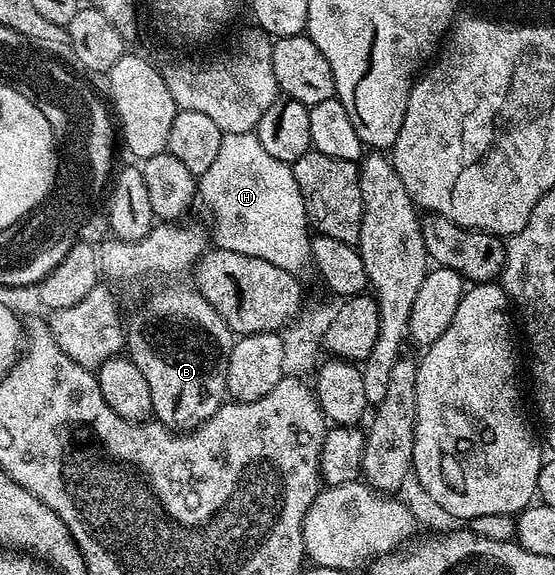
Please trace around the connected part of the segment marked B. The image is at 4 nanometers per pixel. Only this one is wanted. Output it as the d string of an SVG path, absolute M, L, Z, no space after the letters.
M186 224L155 225L154 229L148 232L148 236L144 236L135 242L120 242L117 240L103 241L98 255L101 277L116 291L117 297L120 299L121 309L124 311L125 353L134 361L136 368L140 368L144 380L148 380L148 392L152 392L153 417L161 426L165 426L166 429L175 432L189 432L198 426L203 426L203 424L224 405L224 399L227 397L226 373L228 372L229 354L232 352L236 341L235 334L228 328L228 324L222 319L220 312L216 312L216 308L212 308L212 304L208 304L206 297L199 292L197 285L191 281L192 271L194 267L197 266L198 259L201 258L208 249L207 231L202 231L198 226L182 225Z

